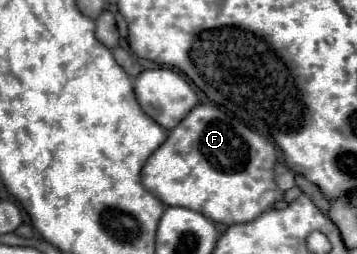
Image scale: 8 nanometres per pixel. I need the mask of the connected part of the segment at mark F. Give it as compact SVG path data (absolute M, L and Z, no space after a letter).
M197 105L173 131L169 131L167 141L147 159L141 169L141 179L143 187L159 197L165 205L189 207L193 211L201 211L211 221L233 225L259 217L261 213L269 211L273 203L283 199L283 191L273 179L275 161L277 151L261 133L231 119L213 105Z

